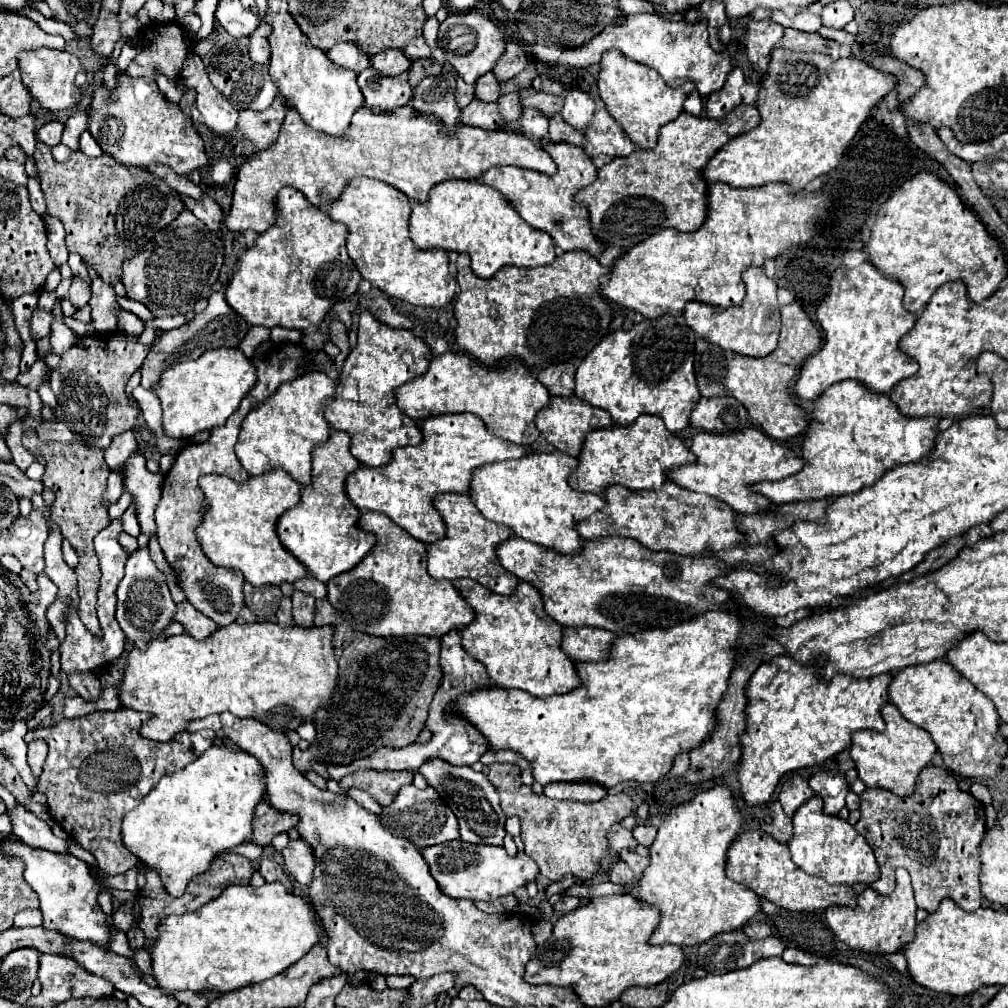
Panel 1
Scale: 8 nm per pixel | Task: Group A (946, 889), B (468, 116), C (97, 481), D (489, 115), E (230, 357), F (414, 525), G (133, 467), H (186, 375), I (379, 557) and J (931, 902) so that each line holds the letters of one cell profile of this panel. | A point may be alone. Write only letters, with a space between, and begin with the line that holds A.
A J
B D
C
E H
F
G
I

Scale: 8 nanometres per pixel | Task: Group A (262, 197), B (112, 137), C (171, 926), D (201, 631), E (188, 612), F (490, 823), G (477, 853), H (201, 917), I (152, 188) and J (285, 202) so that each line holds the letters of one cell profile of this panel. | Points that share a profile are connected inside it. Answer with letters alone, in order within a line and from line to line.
A
B
C H
D E
F
G
I
J

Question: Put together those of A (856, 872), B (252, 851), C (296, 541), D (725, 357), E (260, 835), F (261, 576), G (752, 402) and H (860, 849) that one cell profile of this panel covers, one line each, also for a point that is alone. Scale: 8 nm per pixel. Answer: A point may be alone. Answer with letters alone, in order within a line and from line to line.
A H
B
C
D G
E
F

